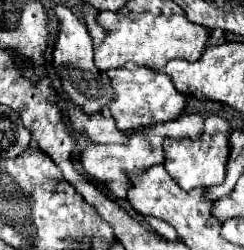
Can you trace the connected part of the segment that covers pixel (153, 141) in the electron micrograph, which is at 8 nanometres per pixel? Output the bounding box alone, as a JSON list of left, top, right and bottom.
[78,114,202,198]

